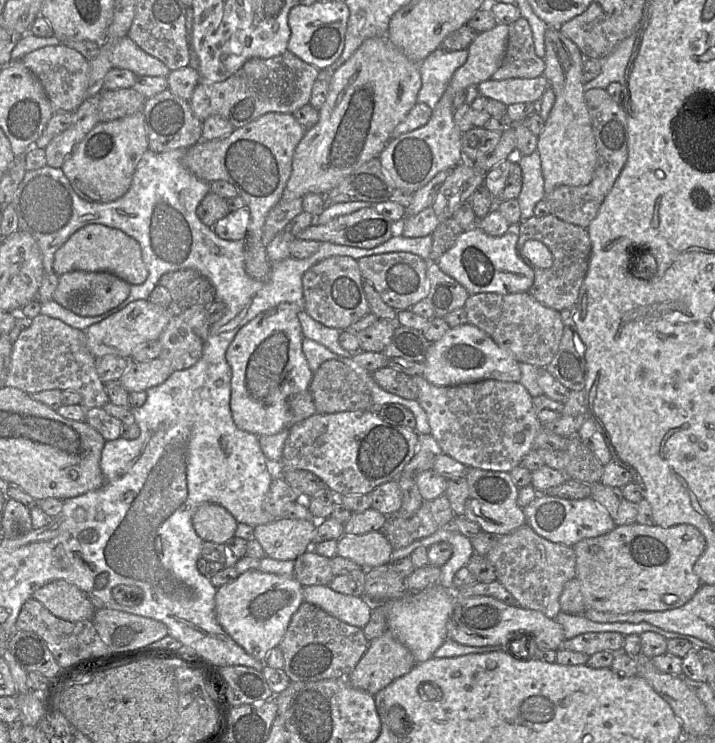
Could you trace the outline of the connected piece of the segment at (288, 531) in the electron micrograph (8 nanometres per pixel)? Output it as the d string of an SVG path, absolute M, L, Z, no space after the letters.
M276 519L254 527L254 537L266 556L277 560L295 561L312 548L317 520Z

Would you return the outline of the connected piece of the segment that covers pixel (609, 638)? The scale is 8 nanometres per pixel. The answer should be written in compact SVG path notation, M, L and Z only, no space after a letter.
M588 632L569 640L564 640L561 649L581 652L591 656L597 652L623 651L625 636L618 632Z

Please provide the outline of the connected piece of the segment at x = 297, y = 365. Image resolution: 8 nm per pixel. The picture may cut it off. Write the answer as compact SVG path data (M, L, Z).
M287 302L259 313L245 324L227 348L225 358L231 367L230 409L238 429L257 436L273 435L289 429L290 399L297 393L309 390L313 372L303 353L304 335L297 313L303 311Z

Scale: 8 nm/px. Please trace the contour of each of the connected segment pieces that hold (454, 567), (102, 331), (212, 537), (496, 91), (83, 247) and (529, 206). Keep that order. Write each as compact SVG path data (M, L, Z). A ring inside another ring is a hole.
M442 526L428 537L416 540L410 545L398 550L393 550L391 561L397 561L410 556L418 547L423 546L429 548L433 544L440 542L447 542L452 546L452 555L450 559L441 567L441 576L438 583L442 587L454 591L455 588L453 587L453 580L455 574L459 569L467 565L471 556L475 552L471 539L465 537L453 528Z
M149 300L133 301L117 313L91 325L85 331L87 348L95 358L109 354L130 357L142 344L157 340L176 313L173 302L170 307L162 307Z
M205 502L194 512L192 524L203 541L225 544L235 536L238 522L223 506Z
M542 75L531 79L489 79L478 84L477 88L480 95L509 106L516 103L538 103L547 86L548 80Z
M89 224L80 228L55 252L53 272L58 276L72 271L109 272L130 285L140 285L148 277L141 247L132 237L119 229L102 224Z
M536 149L530 155L521 156L518 163L522 171L522 189L517 199L521 210L520 220L524 222L534 216L535 205L546 194L539 151Z

